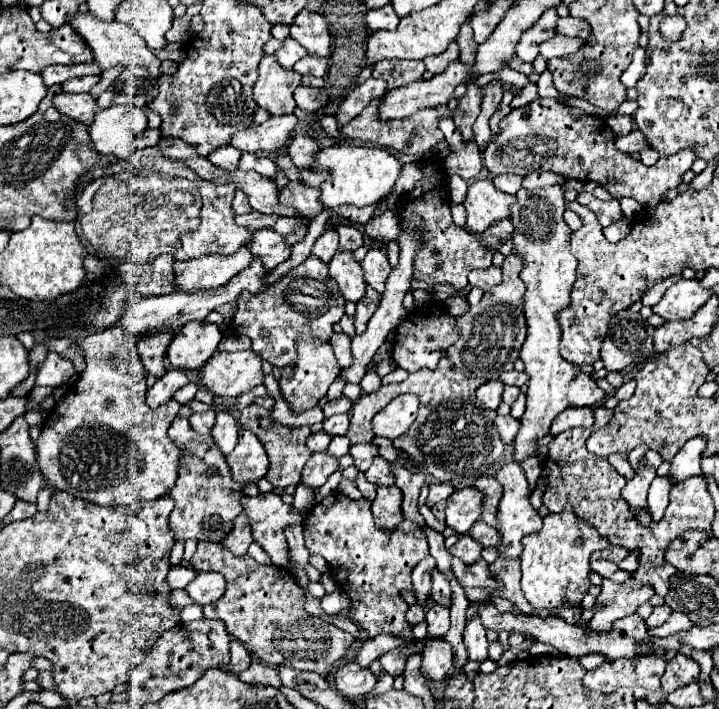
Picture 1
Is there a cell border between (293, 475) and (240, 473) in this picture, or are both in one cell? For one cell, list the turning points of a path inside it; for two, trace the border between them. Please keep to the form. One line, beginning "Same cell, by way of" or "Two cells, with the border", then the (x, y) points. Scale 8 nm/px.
Two cells, with the border (240, 429), (254, 432), (255, 436), (265, 447), (271, 463), (271, 467), (265, 477)

